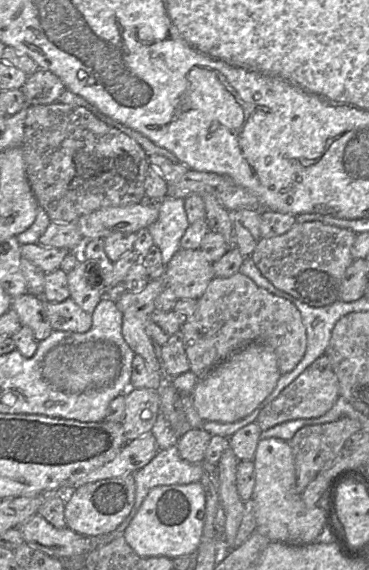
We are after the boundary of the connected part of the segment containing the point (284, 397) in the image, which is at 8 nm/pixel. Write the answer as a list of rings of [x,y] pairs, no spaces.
[[[323,354],[260,411],[255,423],[259,426],[261,431],[264,431],[290,420],[317,418],[328,412],[338,397],[338,378],[333,370],[330,359],[326,354]]]

